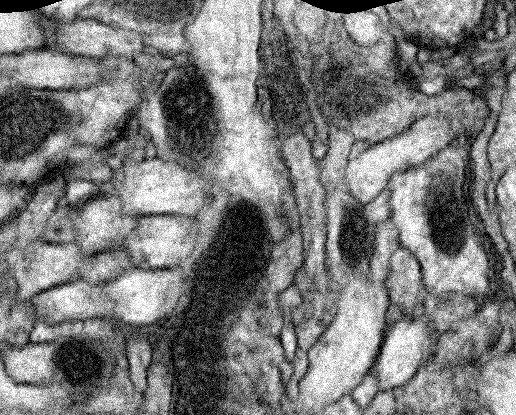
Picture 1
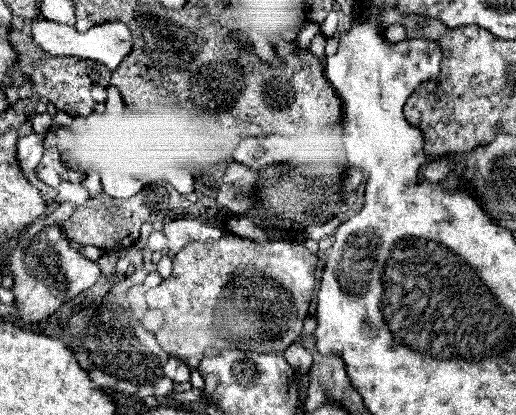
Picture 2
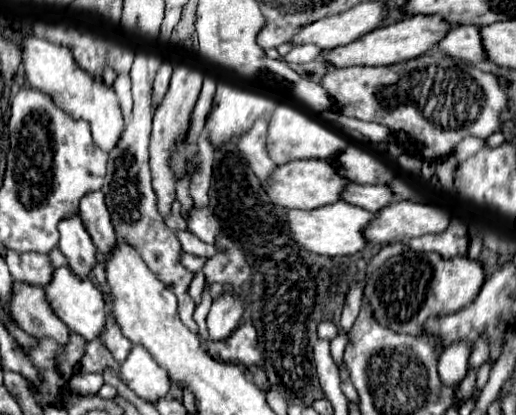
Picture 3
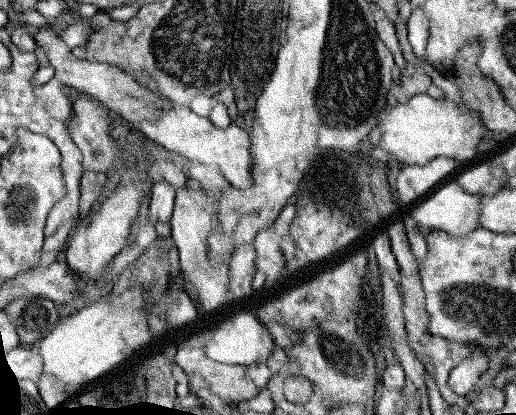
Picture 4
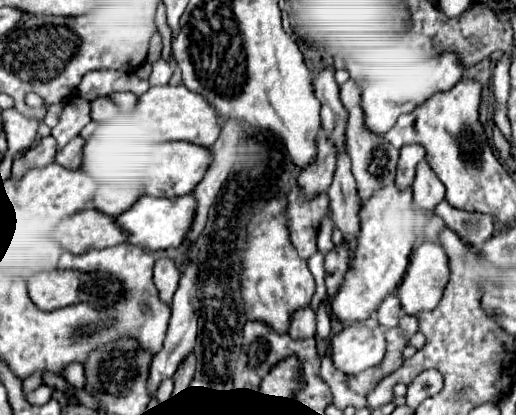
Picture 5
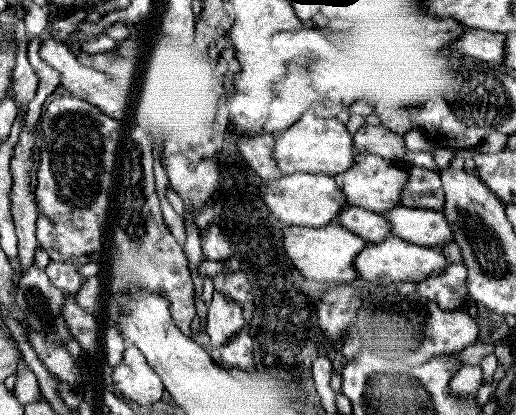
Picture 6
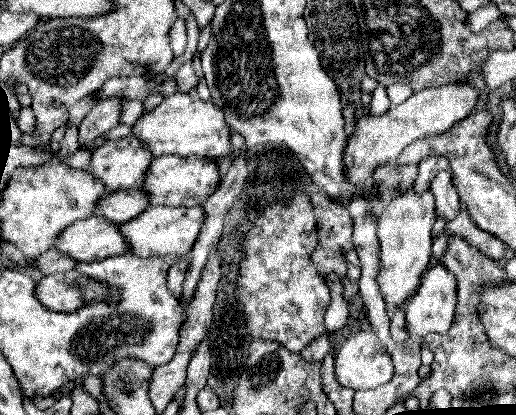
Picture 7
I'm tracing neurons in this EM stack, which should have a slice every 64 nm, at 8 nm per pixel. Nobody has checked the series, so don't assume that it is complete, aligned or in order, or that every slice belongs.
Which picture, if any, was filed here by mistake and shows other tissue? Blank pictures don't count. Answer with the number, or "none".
2

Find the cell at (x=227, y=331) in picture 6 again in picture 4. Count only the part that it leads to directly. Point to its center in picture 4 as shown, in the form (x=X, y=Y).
(x=285, y=339)

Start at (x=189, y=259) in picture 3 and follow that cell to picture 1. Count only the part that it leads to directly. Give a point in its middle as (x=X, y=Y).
(x=304, y=312)

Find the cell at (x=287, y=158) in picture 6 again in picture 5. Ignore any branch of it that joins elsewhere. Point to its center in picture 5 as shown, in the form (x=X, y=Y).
(x=165, y=115)

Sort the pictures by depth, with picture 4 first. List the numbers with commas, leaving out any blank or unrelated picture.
4, 7, 5, 1, 3, 6

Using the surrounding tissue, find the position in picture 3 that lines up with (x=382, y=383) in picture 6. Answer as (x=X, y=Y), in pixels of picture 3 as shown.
(x=379, y=359)

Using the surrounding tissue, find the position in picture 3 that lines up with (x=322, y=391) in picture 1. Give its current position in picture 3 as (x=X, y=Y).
(x=164, y=340)

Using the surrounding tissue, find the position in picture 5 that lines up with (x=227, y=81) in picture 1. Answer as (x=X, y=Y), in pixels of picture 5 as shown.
(x=250, y=5)

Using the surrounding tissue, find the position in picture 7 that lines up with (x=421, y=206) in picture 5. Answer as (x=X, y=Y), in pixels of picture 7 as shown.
(x=439, y=226)

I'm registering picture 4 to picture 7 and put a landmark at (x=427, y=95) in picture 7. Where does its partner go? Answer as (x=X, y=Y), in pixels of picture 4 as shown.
(x=170, y=106)

